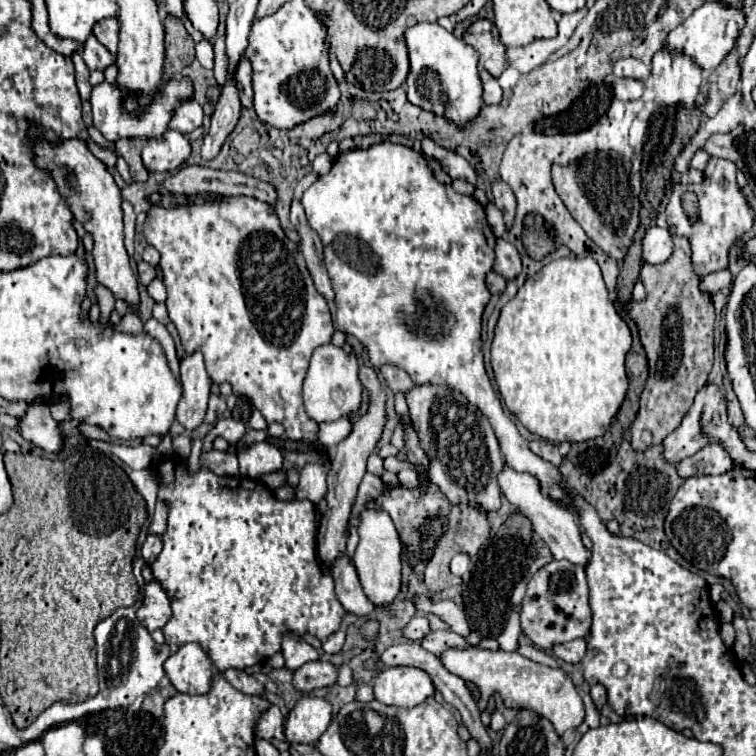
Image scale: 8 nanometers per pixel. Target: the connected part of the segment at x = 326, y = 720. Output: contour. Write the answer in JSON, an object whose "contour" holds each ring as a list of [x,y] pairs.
{"contour":[[[302,696],[292,708],[284,732],[290,742],[314,744],[332,720],[332,704],[326,698]]]}

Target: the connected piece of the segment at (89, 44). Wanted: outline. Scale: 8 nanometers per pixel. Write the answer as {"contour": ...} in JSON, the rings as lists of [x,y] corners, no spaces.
{"contour":[[[90,36],[84,42],[82,58],[84,58],[84,62],[86,62],[86,66],[88,66],[90,72],[94,72],[94,70],[106,70],[108,66],[114,64],[114,56],[94,36]]]}

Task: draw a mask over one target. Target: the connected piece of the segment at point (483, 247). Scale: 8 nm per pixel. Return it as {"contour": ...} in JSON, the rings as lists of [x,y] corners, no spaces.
{"contour":[[[380,142],[366,150],[356,148],[340,154],[332,170],[304,192],[302,206],[310,228],[324,244],[324,262],[336,292],[338,330],[356,336],[364,344],[374,368],[386,362],[396,364],[408,372],[414,384],[446,384],[462,392],[490,420],[506,464],[516,472],[536,476],[544,492],[554,500],[566,500],[562,474],[556,466],[522,446],[522,436],[516,424],[504,414],[484,370],[480,322],[484,306],[490,300],[484,278],[492,270],[496,242],[486,222],[484,206],[472,196],[454,192],[452,186],[442,186],[422,154],[394,142]]]}

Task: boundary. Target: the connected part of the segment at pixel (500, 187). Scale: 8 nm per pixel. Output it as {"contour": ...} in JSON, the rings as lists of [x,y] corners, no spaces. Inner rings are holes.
{"contour":[[[496,180],[492,184],[492,196],[494,196],[494,204],[504,212],[506,226],[510,228],[516,214],[516,198],[514,198],[512,188],[508,188],[508,184],[504,184],[502,180]]]}

